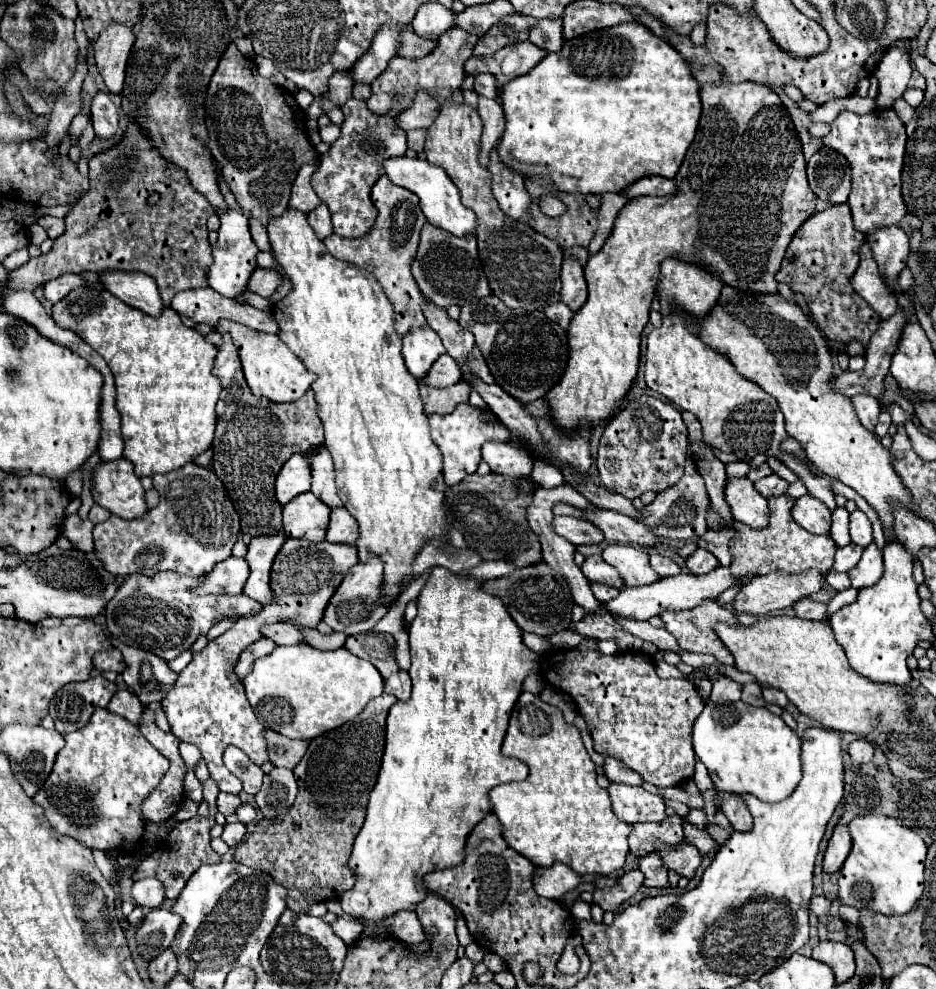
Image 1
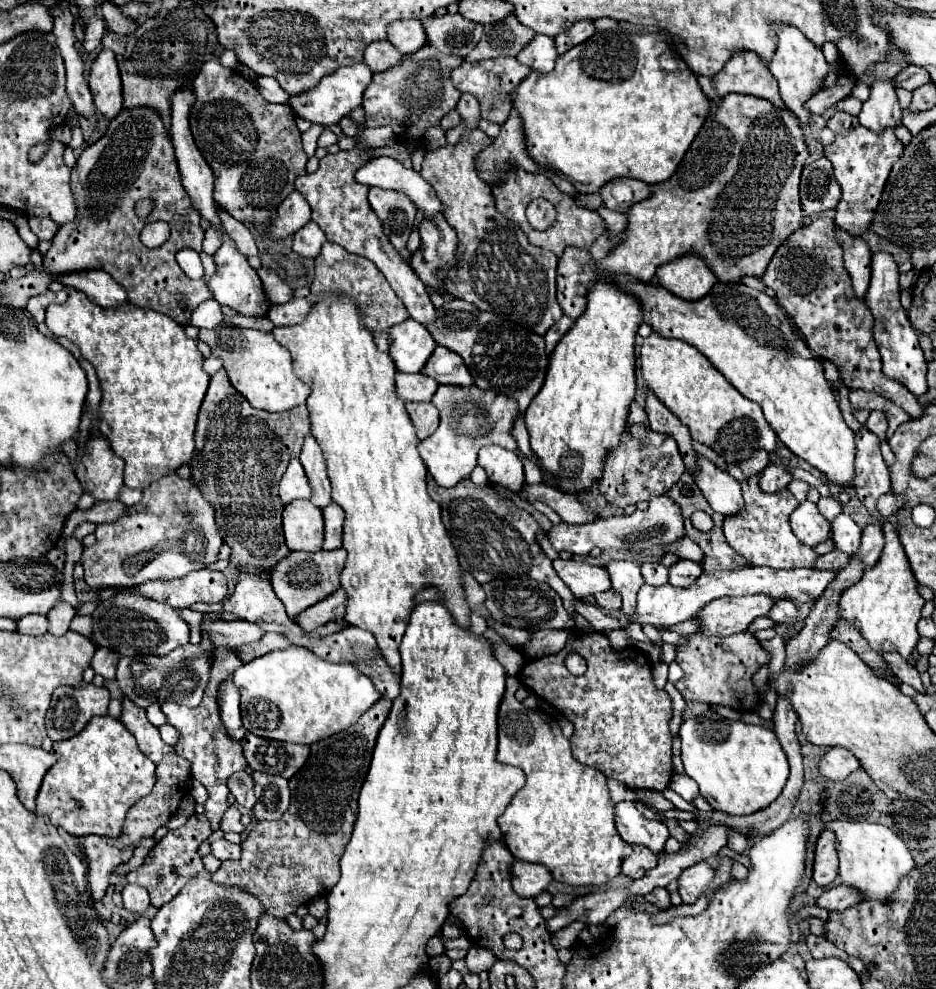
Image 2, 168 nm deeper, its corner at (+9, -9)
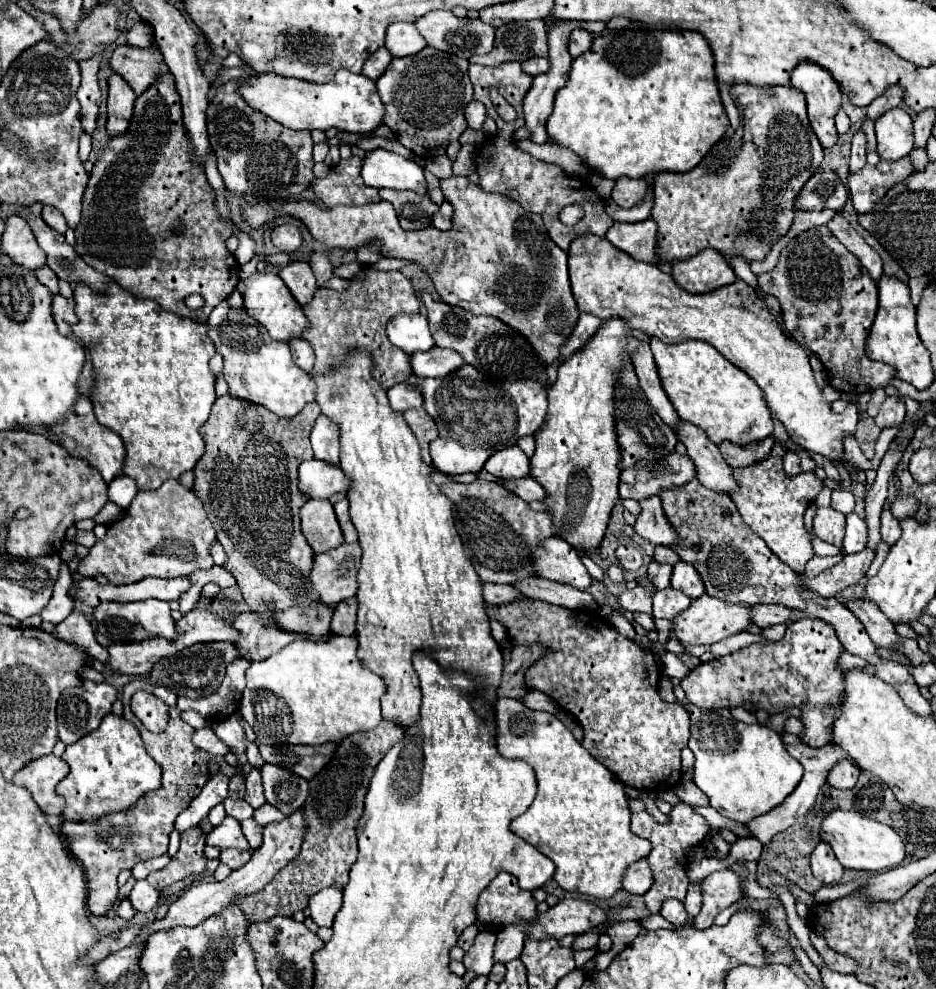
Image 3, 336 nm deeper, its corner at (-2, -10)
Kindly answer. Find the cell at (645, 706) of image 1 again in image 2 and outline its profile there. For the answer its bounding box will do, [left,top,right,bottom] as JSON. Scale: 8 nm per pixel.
[519,633,673,791]

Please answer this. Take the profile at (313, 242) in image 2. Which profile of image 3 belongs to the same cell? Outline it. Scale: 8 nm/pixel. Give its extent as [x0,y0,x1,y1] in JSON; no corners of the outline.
[310,254,332,288]

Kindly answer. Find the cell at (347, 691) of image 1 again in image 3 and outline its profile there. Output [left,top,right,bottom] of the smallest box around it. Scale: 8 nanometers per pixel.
[240,634,384,744]

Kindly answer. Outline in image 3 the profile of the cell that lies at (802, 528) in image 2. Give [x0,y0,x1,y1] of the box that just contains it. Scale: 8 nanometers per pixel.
[814,508,846,548]

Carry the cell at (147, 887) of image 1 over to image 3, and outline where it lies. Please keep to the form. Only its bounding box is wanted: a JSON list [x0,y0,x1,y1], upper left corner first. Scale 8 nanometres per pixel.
[128,880,158,912]

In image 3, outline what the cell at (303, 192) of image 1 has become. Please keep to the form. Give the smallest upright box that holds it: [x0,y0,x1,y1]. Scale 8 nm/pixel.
[272,224,302,252]

